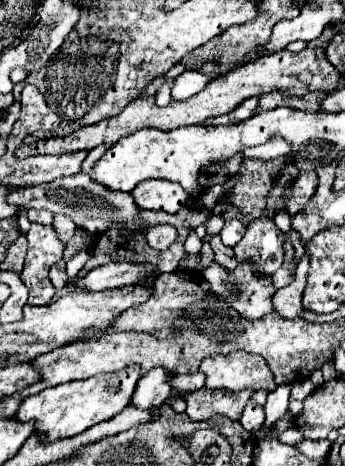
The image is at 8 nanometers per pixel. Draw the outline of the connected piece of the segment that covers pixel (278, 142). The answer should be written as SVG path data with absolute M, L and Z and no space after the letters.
M274 135L265 144L246 148L243 152L243 157L271 160L289 153L291 153L291 148L288 146L288 143L282 137Z

